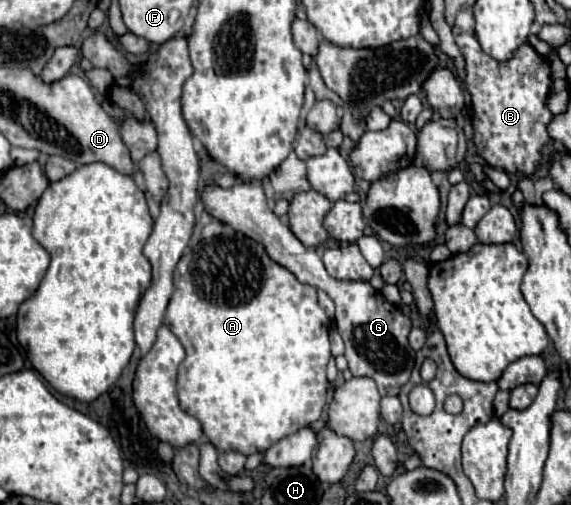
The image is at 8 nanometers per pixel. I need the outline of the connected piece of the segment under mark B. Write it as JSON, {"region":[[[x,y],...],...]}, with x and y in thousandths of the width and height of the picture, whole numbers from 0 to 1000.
{"region":[[[793,53],[793,69],[814,113],[835,303],[867,335],[881,335],[888,343],[912,339],[916,347],[930,347],[944,323],[947,291],[961,279],[954,251],[968,232],[954,212],[954,196],[965,172],[961,121],[947,113],[926,85],[905,93],[895,117],[870,121],[846,105],[832,69],[821,69],[804,53]]]}

